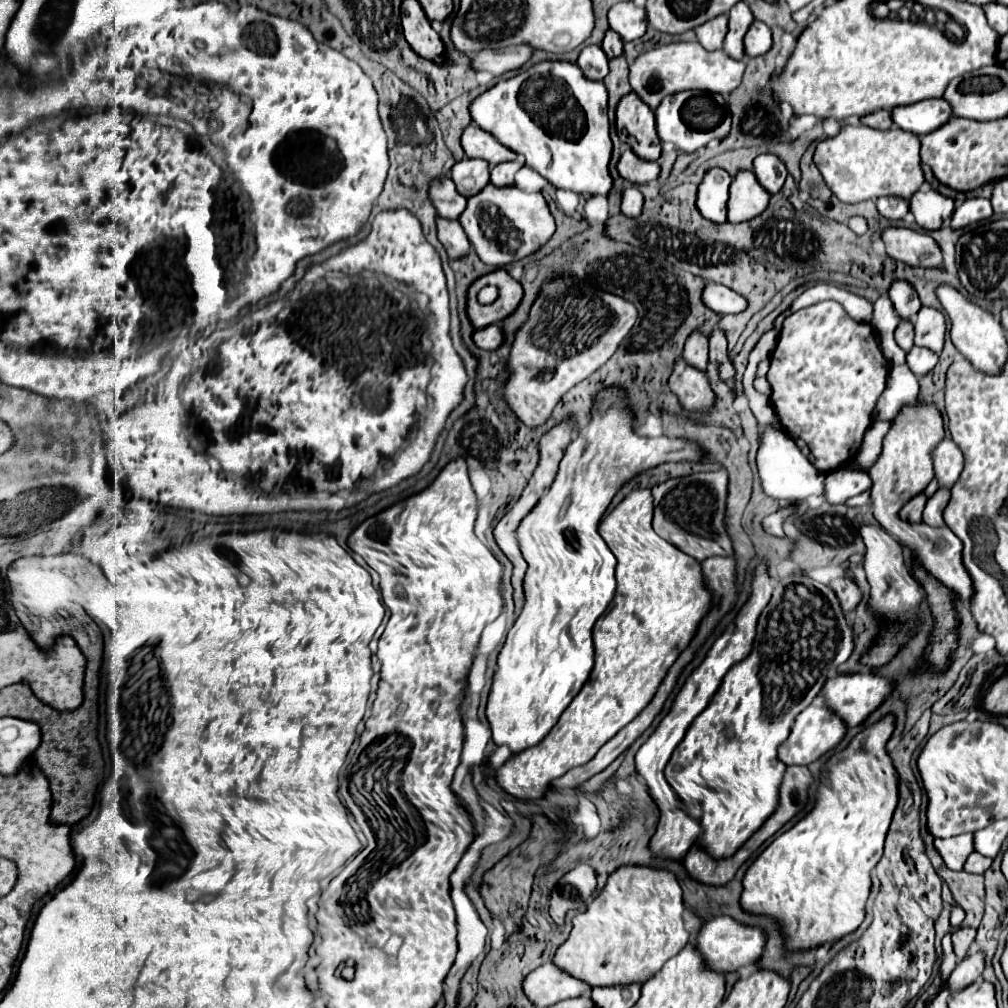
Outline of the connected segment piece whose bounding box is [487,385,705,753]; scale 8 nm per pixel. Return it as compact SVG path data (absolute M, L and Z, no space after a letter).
M611 385L611 387L605 387L601 391L595 393L595 399L593 399L593 405L591 405L591 417L589 417L589 423L585 427L579 429L577 437L571 441L571 445L565 449L565 455L559 463L559 471L555 475L555 481L551 483L551 487L547 489L547 493L541 497L541 501L533 507L533 511L529 511L529 515L521 521L519 529L517 529L517 539L519 539L519 547L521 547L521 553L525 557L525 561L529 563L529 569L527 569L527 575L525 575L525 607L521 611L521 615L517 617L515 625L511 627L509 635L507 635L507 641L497 657L497 671L493 675L493 685L491 685L491 693L489 693L489 703L487 703L487 719L489 719L489 725L491 725L491 731L493 731L493 741L497 745L509 745L513 753L517 751L523 751L531 745L537 745L547 733L549 729L557 723L559 715L567 709L567 705L573 701L573 697L581 691L581 687L585 685L585 681L589 679L589 673L593 669L593 637L591 637L591 631L593 631L593 625L595 621L605 613L605 609L609 607L609 603L613 601L615 597L615 589L617 589L617 581L615 581L615 555L609 551L609 547L605 545L603 537L599 535L599 521L603 517L603 513L607 511L611 499L615 497L615 493L631 479L635 479L639 473L651 469L651 467L657 467L661 463L667 463L667 461L701 461L703 459L703 451L699 447L695 447L693 443L685 443L685 449L679 449L677 441L673 439L649 439L649 437L641 437L635 433L635 413L631 409L631 403L629 403L629 395L623 387L617 387L617 385Z

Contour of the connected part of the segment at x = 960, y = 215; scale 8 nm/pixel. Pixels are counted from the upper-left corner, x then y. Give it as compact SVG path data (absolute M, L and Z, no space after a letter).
M979 197L967 199L955 209L955 213L951 217L951 227L963 229L963 227L977 223L981 219L989 219L991 215L993 215L993 209L991 209L989 199L979 199Z

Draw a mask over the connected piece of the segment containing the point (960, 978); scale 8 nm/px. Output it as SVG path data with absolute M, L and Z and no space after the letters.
M977 951L969 957L965 957L949 975L947 985L951 987L951 991L961 991L963 987L971 985L973 981L981 979L981 973L985 969L985 953Z

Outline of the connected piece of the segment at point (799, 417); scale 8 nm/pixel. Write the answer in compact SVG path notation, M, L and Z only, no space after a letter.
M821 301L797 313L791 313L777 339L777 347L771 355L771 369L767 381L773 389L771 403L789 437L807 457L807 461L821 473L835 471L851 463L863 443L863 435L873 421L877 399L885 389L889 373L889 361L877 347L873 327L869 323L853 321L837 301Z

